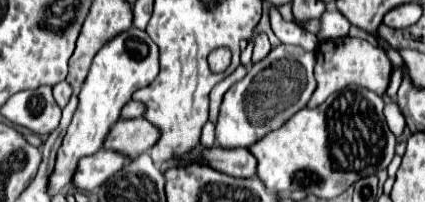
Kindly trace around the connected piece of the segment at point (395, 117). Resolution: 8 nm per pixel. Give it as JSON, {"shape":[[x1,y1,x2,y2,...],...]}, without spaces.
{"shape":[[395,101,385,103,385,119,387,119,389,129,399,137,403,133,403,127,405,127,405,117,403,117,403,113]]}

